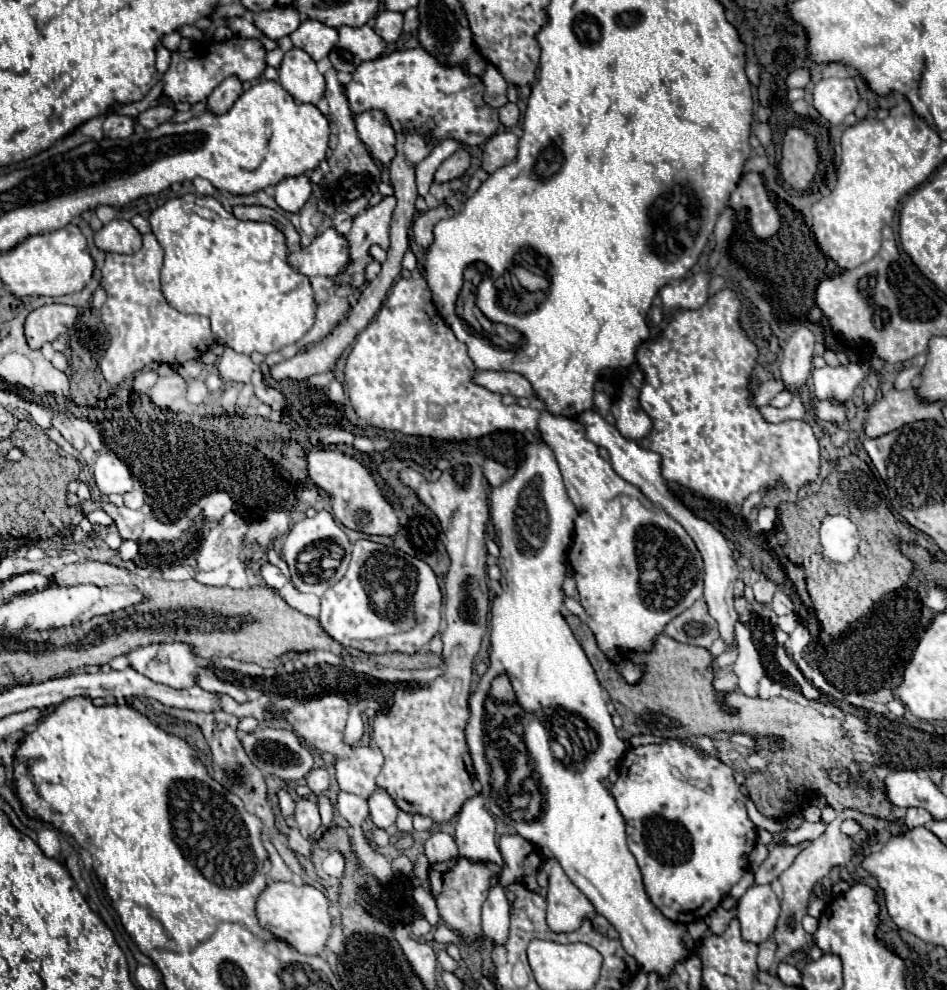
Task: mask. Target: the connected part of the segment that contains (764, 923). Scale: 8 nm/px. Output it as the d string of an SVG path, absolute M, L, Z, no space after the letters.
M752 884L738 900L738 920L742 936L748 942L760 944L772 936L780 916L780 900L770 884Z

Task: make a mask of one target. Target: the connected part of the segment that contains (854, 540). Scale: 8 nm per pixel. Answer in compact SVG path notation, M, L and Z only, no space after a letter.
M842 514L826 516L820 526L822 558L830 564L844 564L858 552L858 528Z

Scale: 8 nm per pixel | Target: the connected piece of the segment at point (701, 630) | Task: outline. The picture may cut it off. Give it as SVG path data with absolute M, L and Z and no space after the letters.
M700 598L682 614L672 618L664 628L664 634L684 644L710 648L710 644L718 638L718 626L710 618L706 602Z

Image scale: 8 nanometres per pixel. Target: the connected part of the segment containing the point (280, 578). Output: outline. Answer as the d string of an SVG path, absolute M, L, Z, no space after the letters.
M264 562L260 566L260 574L262 574L264 582L274 590L280 590L284 586L284 582L286 582L286 578L280 573L280 570L270 562Z

